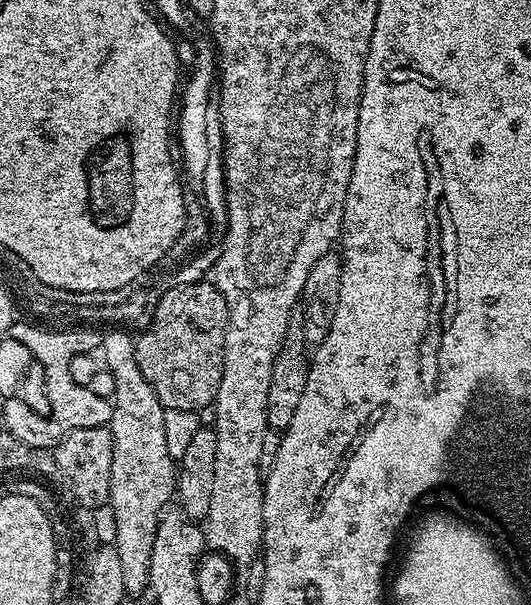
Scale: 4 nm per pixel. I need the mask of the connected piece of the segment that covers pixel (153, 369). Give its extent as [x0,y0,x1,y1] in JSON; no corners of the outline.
[135,280,228,411]

